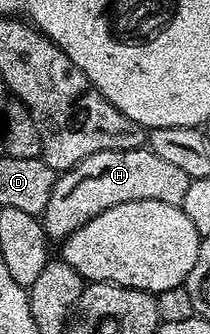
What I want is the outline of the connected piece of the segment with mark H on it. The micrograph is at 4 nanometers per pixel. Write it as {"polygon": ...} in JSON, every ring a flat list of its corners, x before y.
{"polygon":[[144,147,129,151,94,153,94,157,78,161,78,165,74,165,57,178,42,216,44,231,49,240,62,241,67,235,86,225,86,221,98,217,98,213,114,205,122,205,126,201,166,201,183,204,189,182,183,169,177,169,172,163,158,157,158,153]]}

